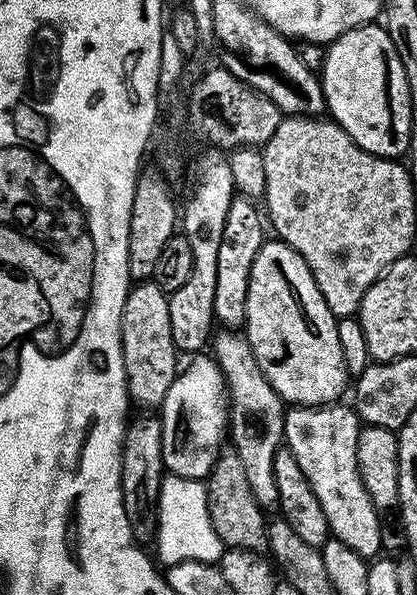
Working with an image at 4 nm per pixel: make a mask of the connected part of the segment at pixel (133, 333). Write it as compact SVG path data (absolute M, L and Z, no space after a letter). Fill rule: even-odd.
M138 281L131 286L122 310L120 337L129 402L144 407L140 409L161 408L165 393L180 371L180 355L172 341L170 295L162 291L160 285L153 281Z

